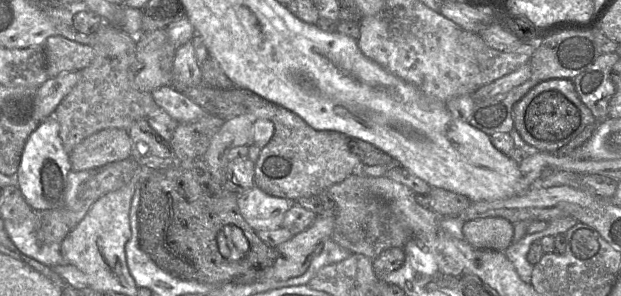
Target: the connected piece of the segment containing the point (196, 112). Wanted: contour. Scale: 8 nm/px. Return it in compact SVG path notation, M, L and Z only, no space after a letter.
M164 85L152 92L157 106L163 108L179 123L192 122L207 113L200 105L173 85Z

